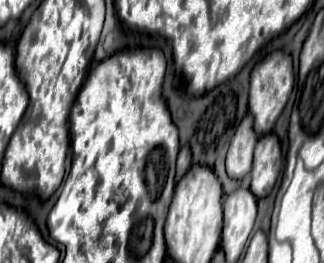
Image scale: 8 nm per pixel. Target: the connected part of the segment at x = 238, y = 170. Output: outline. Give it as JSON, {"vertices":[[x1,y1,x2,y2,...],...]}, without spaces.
{"vertices":[[246,114,246,118,240,122,240,126,230,142,230,148,228,148,226,170,228,170,230,178,242,180,246,174,250,174,256,142,258,142,258,134,254,134,254,130,250,126,250,114]]}

